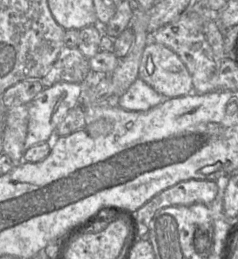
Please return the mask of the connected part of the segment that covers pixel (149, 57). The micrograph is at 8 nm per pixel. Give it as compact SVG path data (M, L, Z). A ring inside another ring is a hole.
M154 41L142 53L138 76L166 99L193 92L192 77L179 56Z

